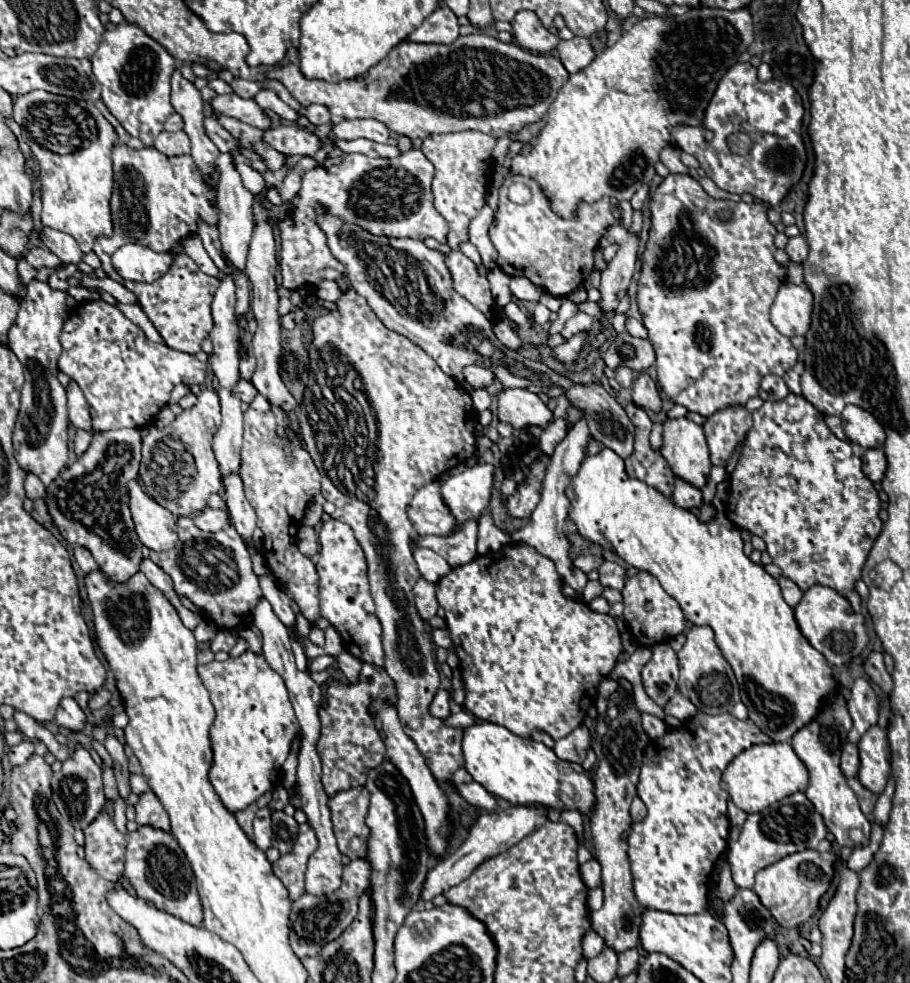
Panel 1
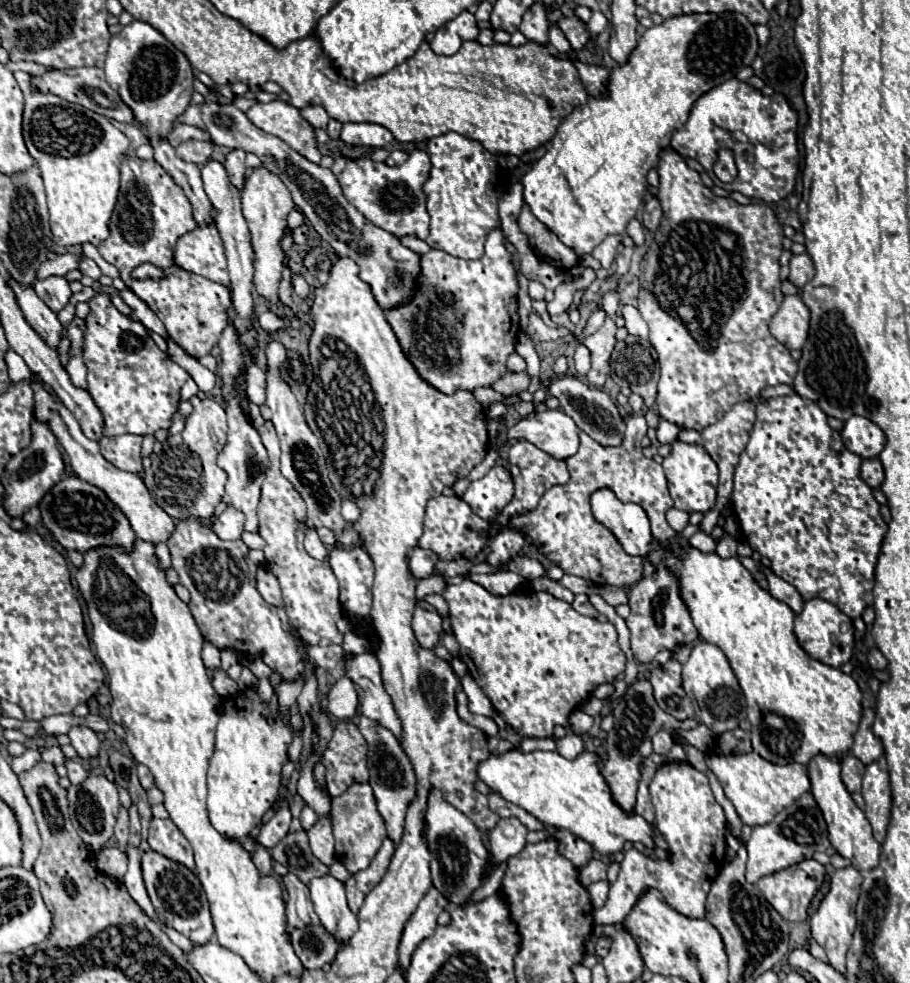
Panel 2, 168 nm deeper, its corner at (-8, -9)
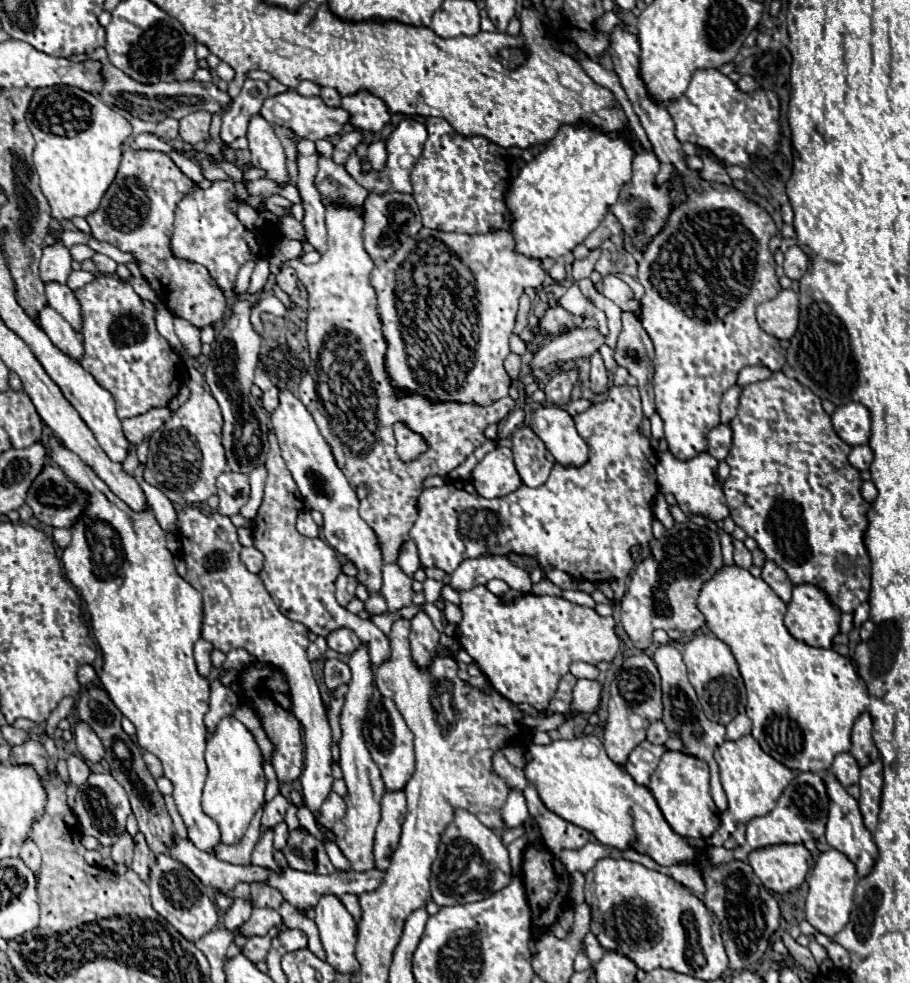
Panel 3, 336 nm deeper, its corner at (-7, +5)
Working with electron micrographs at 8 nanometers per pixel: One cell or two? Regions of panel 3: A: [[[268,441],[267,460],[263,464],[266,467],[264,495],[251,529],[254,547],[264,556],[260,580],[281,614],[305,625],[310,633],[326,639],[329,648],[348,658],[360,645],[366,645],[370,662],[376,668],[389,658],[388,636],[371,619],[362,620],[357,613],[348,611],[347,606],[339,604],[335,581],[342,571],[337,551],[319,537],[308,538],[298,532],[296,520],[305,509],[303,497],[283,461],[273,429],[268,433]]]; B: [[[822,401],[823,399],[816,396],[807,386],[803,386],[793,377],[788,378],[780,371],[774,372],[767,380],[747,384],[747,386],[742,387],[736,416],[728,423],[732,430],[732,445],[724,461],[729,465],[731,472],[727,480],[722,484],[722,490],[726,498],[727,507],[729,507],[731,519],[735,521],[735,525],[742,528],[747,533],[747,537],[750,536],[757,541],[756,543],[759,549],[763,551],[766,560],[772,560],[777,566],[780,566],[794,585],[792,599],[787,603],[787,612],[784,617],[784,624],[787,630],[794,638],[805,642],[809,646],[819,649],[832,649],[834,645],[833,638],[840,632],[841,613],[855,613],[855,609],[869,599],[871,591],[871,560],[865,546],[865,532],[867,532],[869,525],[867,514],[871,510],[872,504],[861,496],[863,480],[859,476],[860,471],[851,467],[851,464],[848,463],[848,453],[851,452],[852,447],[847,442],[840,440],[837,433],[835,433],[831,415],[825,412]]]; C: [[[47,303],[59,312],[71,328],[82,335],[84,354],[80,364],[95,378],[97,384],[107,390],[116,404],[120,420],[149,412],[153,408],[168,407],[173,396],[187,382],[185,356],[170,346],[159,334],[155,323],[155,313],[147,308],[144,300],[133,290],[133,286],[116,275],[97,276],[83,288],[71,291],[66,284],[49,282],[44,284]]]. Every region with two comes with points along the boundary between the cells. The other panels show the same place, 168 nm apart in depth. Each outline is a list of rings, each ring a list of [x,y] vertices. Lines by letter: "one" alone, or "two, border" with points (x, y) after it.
A: two, border (325, 638), (335, 629), (345, 627), (362, 644)
B: two, border (794, 585), (812, 583), (820, 587), (841, 612)
C: two, border (74, 291), (74, 297), (78, 301), (82, 317), (80, 332)

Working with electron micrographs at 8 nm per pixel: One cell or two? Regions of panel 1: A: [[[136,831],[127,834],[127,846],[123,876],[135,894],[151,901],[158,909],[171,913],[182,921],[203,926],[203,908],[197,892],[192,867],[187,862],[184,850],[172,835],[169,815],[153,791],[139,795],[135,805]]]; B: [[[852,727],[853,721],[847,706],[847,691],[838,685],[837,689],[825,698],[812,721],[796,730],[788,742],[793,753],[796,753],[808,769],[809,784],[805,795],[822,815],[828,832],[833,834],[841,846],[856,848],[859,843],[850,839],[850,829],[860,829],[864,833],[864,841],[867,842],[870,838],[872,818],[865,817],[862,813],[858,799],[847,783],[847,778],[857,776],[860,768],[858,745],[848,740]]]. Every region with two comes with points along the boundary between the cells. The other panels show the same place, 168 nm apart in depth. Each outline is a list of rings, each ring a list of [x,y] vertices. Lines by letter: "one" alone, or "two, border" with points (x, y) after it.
A: two, border (138, 826), (140, 824), (151, 824), (157, 828), (170, 830)
B: two, border (848, 742), (842, 746), (839, 762), (839, 769), (847, 777)

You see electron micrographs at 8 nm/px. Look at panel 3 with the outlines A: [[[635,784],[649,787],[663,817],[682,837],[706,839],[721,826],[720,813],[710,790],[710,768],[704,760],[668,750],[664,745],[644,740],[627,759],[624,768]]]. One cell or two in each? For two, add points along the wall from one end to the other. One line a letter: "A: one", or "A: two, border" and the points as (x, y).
A: two, border (667, 750), (660, 756), (657, 765), (650, 773), (649, 786)

